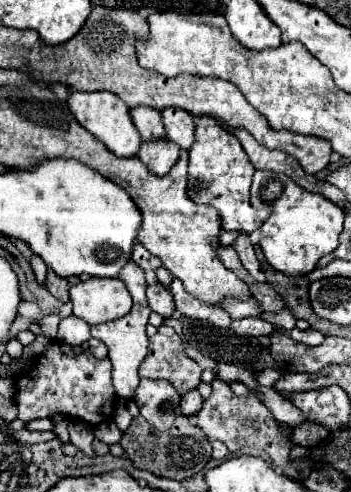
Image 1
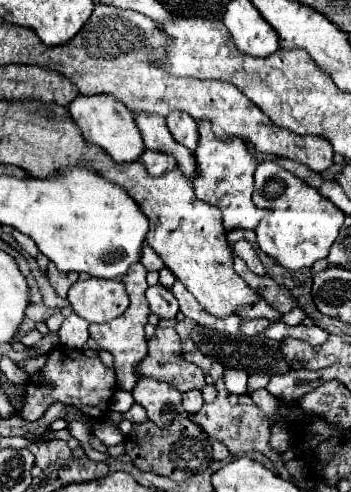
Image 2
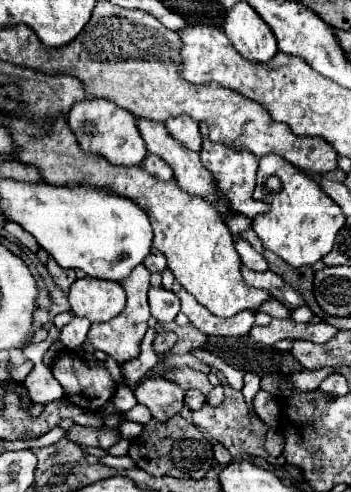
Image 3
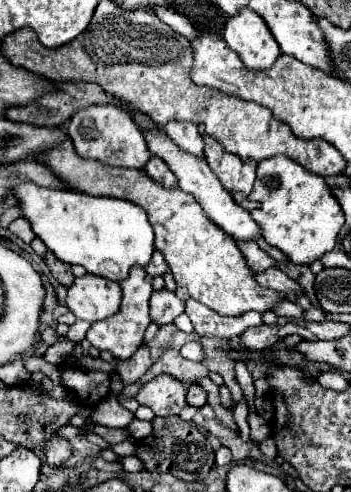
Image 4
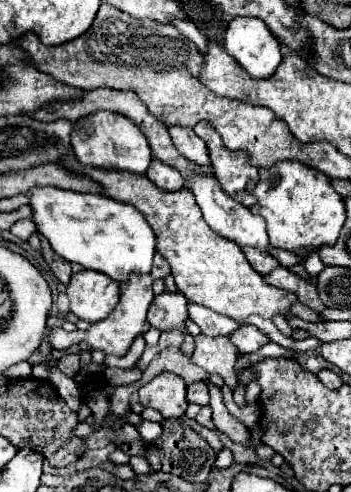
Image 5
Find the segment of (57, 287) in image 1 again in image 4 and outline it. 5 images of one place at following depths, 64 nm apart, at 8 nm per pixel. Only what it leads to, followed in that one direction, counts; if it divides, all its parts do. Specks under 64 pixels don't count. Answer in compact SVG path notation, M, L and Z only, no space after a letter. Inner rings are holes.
M50 250L46 252L46 256L44 256L44 260L46 260L46 264L48 264L48 268L50 268L50 272L52 272L52 276L60 282L60 284L64 284L64 286L70 286L72 282L74 282L74 274L72 274L72 270L70 270L70 264L66 264L66 262L62 262L62 260L58 260Z

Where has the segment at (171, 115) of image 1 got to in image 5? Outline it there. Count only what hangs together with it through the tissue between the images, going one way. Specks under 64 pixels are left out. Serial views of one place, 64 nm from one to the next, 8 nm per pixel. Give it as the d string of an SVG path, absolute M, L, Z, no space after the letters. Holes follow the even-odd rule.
M168 128L170 138L174 142L174 146L178 148L178 152L196 162L196 164L210 164L210 156L208 156L208 148L204 144L204 140L200 140L192 128Z

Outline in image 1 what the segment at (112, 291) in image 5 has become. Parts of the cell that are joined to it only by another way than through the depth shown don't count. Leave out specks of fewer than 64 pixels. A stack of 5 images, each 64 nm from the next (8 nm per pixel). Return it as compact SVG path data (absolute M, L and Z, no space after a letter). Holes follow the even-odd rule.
M90 278L70 288L74 316L88 324L122 318L132 308L132 298L120 278Z

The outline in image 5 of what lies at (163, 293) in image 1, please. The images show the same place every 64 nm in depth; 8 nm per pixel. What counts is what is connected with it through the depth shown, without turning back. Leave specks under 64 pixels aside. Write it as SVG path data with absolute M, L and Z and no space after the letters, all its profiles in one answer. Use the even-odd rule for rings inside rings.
M164 292L160 296L154 296L148 310L148 322L152 328L158 328L160 332L178 330L184 336L188 336L186 320L188 320L188 300L182 294Z

